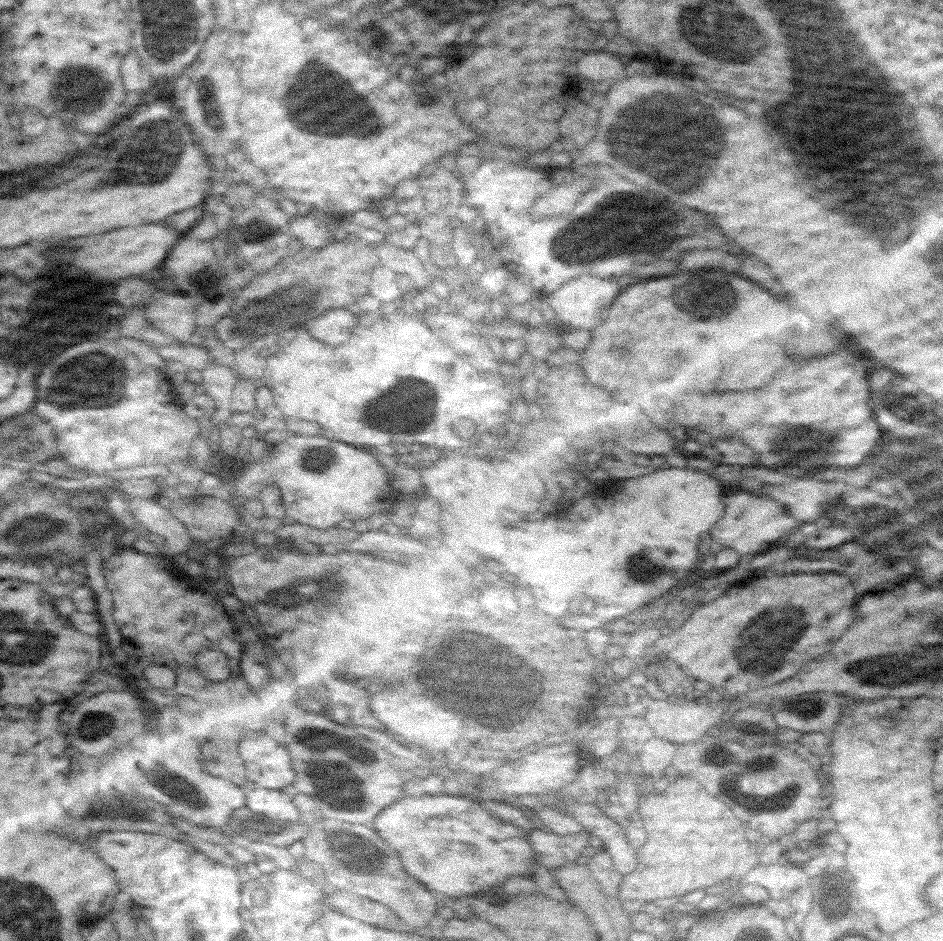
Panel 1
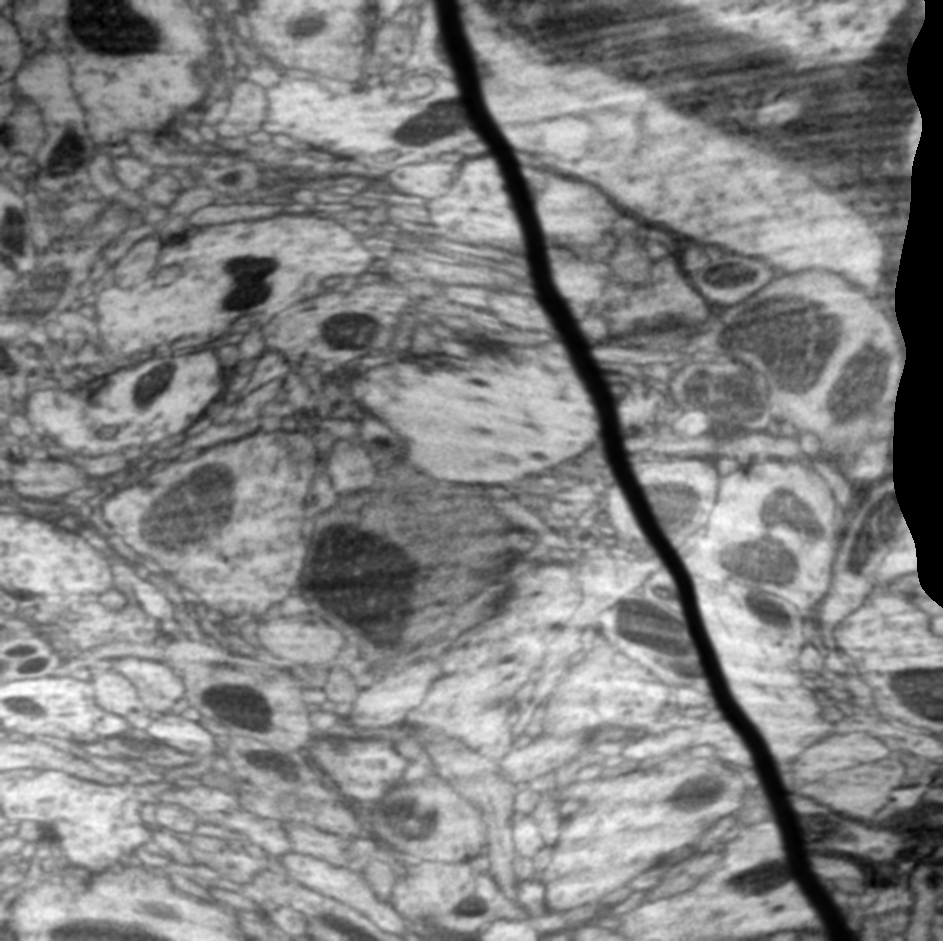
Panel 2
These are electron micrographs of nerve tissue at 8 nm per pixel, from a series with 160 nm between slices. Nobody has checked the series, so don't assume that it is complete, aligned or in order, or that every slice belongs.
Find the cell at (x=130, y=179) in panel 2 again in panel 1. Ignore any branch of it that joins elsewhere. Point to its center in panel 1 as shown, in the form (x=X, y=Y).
(x=311, y=233)

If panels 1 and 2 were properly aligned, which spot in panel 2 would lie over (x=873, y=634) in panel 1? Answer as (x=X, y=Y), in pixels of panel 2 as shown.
(x=733, y=523)

